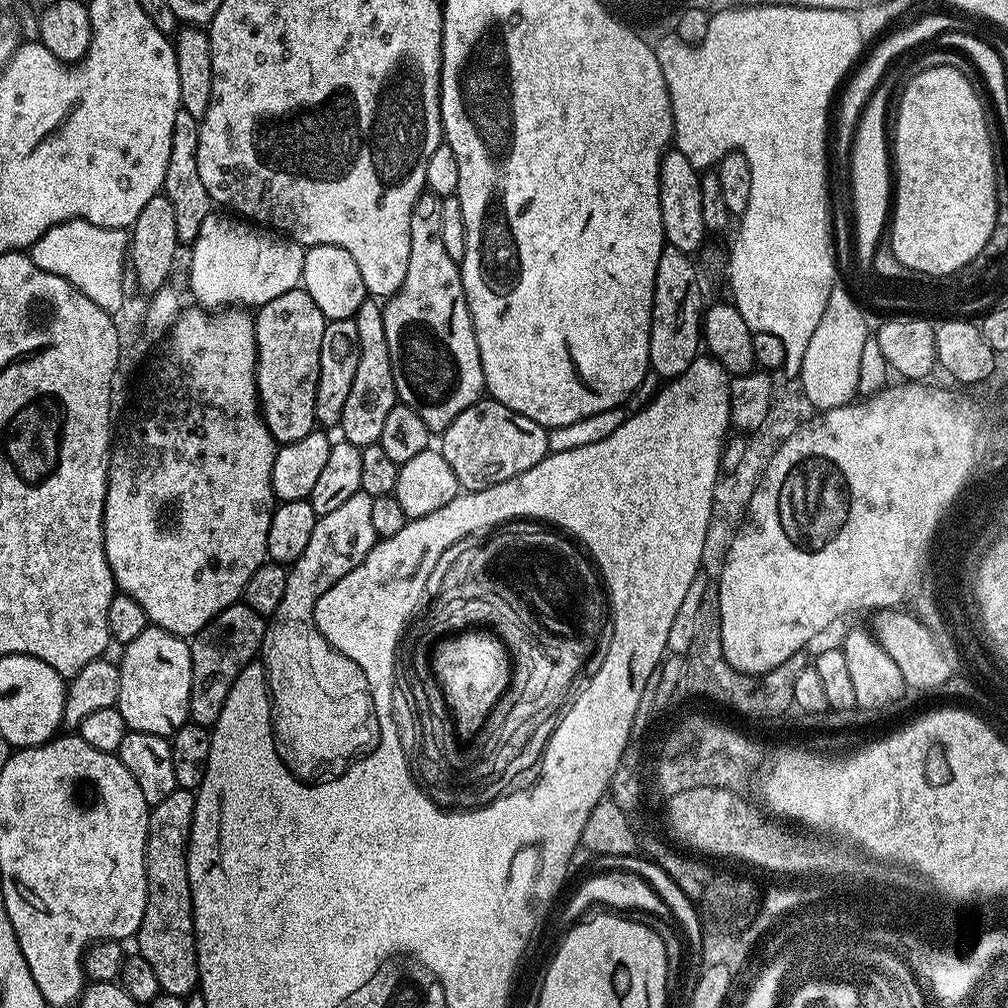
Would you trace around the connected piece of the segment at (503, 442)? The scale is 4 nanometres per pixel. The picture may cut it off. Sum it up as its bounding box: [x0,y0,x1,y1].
[438,398,549,492]

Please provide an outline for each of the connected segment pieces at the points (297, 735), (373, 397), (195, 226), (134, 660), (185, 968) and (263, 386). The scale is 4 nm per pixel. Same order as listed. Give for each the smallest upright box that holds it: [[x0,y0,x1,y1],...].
[[262,492,378,782],[338,298,397,446],[163,111,214,246],[115,626,192,738],[134,788,200,998],[254,286,326,445]]

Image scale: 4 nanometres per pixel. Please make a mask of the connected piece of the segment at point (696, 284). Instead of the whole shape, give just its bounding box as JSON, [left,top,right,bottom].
[648,246,702,382]

